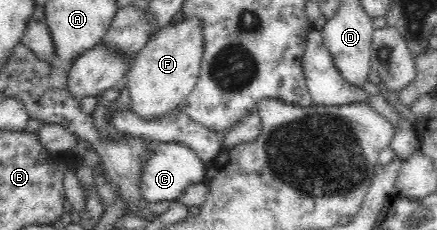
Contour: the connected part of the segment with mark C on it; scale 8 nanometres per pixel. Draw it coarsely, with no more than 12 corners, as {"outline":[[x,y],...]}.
{"outline":[[160,142],[138,187],[150,203],[176,200],[202,182],[188,145]]}

